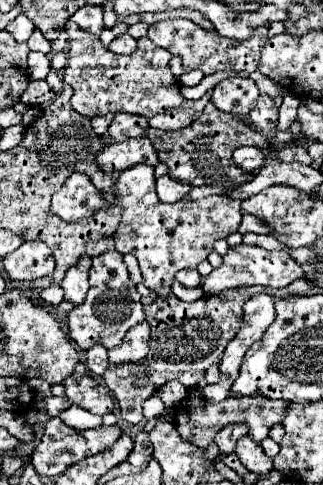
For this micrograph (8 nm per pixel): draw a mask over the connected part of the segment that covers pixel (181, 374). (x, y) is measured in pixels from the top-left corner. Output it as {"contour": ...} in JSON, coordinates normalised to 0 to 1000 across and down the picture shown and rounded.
{"contour":[[[796,588],[697,598],[672,610],[628,610],[622,619],[591,627],[560,623],[554,614],[523,606],[517,614],[486,614],[474,627],[449,631],[449,660],[467,668],[467,709],[455,738],[443,738],[443,746],[424,746],[418,755],[381,759],[387,767],[375,771],[362,755],[337,755],[319,771],[331,800],[368,829],[375,858],[399,874],[430,874],[443,866],[443,829],[523,784],[548,784],[579,800],[610,796],[628,784],[641,759],[678,751],[697,713],[740,685],[752,623],[811,602],[845,612],[870,608],[870,598]]]}

